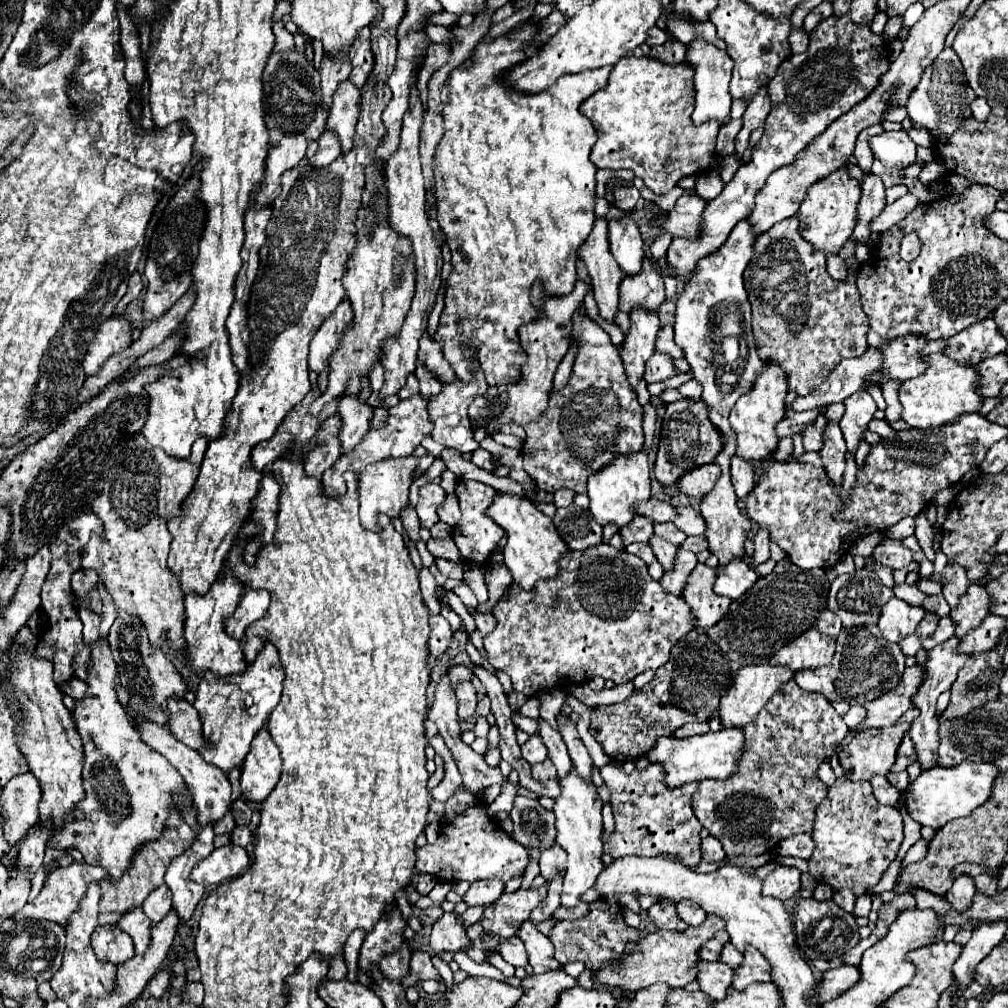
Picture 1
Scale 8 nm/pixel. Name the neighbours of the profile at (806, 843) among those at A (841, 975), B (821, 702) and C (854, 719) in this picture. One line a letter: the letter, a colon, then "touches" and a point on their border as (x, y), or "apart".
A: apart
B: touches (789, 836)
C: apart

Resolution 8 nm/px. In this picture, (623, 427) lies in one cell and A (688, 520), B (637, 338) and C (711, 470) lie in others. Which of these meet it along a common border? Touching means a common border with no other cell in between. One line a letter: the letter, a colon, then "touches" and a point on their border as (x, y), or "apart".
A: apart
B: touches (625, 372)
C: apart

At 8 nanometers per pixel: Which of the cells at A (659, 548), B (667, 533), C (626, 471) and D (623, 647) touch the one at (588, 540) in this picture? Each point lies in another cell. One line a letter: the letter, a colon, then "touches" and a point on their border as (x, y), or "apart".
A: apart
B: apart
C: touches (594, 518)
D: touches (585, 548)

